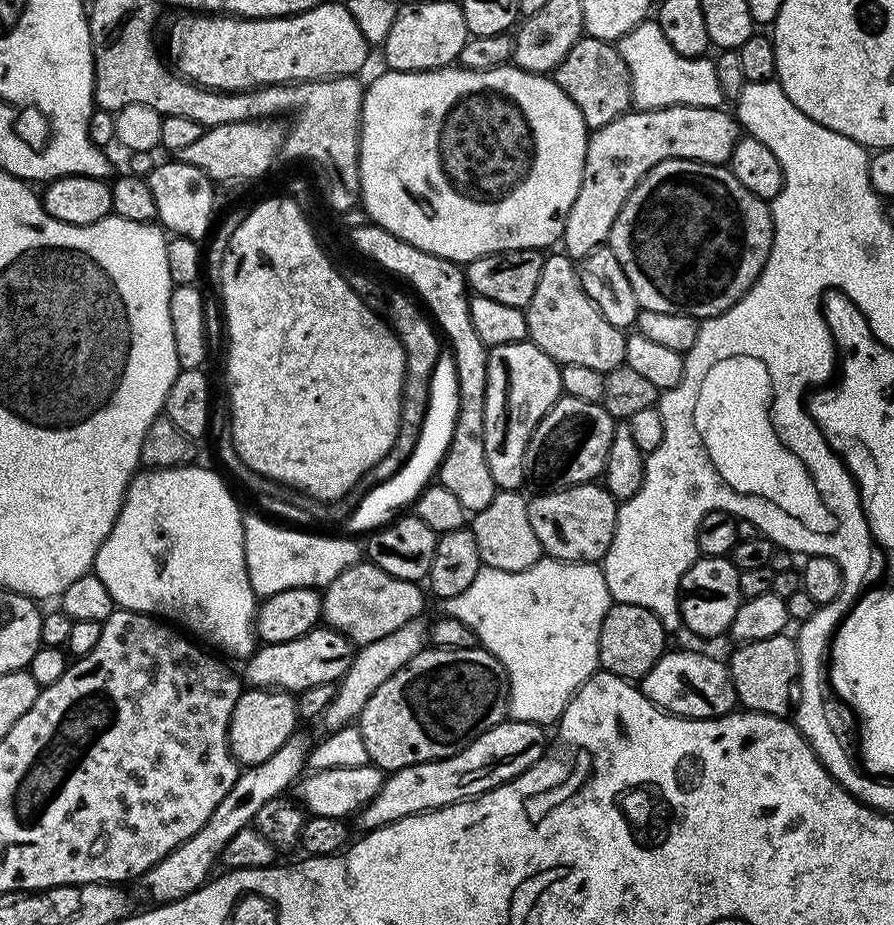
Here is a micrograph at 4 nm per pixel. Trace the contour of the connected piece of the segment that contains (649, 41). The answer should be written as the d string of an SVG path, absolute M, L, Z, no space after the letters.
M645 18L619 40L618 47L632 79L632 102L637 109L669 108L675 104L719 108L725 103L715 63L704 56L680 56L666 42L666 34L662 34L655 19Z

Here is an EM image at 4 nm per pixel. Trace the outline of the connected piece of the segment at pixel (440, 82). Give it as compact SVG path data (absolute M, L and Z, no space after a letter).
M511 63L504 64L500 68L491 68L490 70L470 70L459 66L449 66L446 68L434 68L431 72L393 72L384 70L384 73L377 78L371 85L370 83L364 89L364 101L362 102L362 114L360 115L360 199L359 203L364 204L364 212L369 221L402 238L402 242L410 242L410 246L418 246L418 250L426 250L438 258L454 260L461 266L467 266L472 260L477 260L479 256L489 256L492 252L504 252L514 250L515 248L538 248L548 250L553 247L552 243L559 241L564 234L564 223L570 214L570 206L574 206L574 198L578 198L578 186L582 186L582 170L586 162L586 146L590 130L584 124L582 114L574 102L559 86L556 85L555 79L538 72L527 72L521 68L513 66Z

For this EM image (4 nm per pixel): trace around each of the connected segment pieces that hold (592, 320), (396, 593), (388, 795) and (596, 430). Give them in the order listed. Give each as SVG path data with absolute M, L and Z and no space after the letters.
M556 251L545 255L542 274L538 277L538 287L534 289L534 298L530 298L527 308L524 309L528 340L561 366L569 364L570 366L586 366L589 370L598 370L605 374L612 372L624 364L628 341L625 329L610 326L610 322L602 318L602 310L598 310L598 306L594 306L594 302L590 302L590 298L586 298L582 290L582 282L576 273L577 261L563 251Z
M361 562L342 570L334 582L322 592L323 623L336 632L341 632L353 645L378 642L385 634L406 626L406 622L417 619L424 608L426 592L417 581L394 578L376 564Z
M508 718L503 724L486 730L486 734L474 738L470 746L450 758L406 766L391 773L385 779L382 790L378 790L375 798L358 813L361 829L372 832L407 816L417 816L419 812L431 812L433 808L473 800L475 796L518 778L518 774L530 770L530 766L544 756L550 743L549 737L544 737L544 732L545 729L539 724Z
M561 395L556 405L538 422L530 442L526 446L524 474L529 481L537 484L540 490L573 488L575 484L591 484L604 471L606 454L610 450L610 442L614 438L617 421L604 409L603 403L582 402L582 398L570 398Z

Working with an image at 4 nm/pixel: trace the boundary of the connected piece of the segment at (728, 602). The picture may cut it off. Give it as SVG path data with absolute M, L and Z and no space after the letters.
M700 556L682 574L678 619L696 636L720 636L723 632L725 635L742 603L740 574L728 556Z

